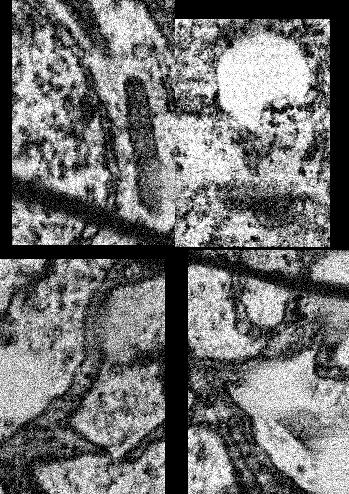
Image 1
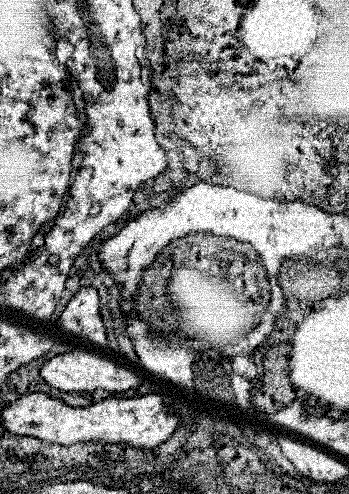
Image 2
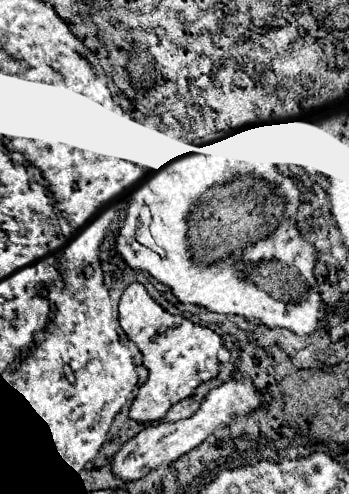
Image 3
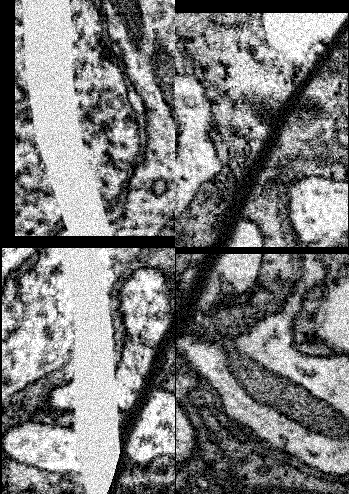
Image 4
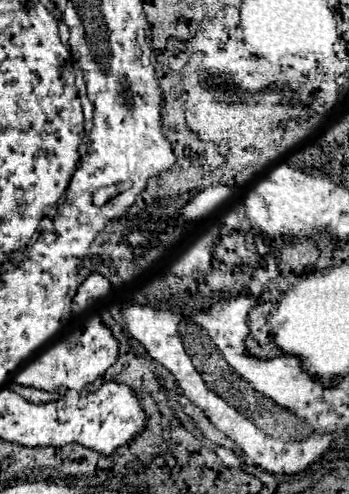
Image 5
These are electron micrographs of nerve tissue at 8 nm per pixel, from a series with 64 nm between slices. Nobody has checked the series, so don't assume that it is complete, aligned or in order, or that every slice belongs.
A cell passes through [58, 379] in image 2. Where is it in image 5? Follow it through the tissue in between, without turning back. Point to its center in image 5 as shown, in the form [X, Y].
[73, 346]

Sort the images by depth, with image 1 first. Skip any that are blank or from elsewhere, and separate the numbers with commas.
1, 4, 5, 2, 3

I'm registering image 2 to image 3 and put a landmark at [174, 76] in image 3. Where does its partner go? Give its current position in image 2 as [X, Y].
[208, 117]

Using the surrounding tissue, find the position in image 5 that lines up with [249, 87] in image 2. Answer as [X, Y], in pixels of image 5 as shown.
[255, 80]

